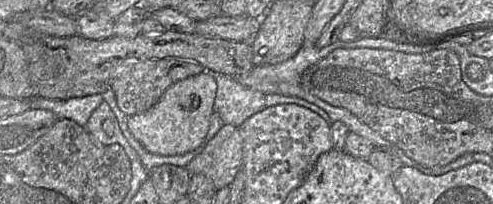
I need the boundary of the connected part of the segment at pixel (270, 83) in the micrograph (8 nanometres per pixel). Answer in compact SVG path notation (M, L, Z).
M381 35L377 38L359 38L358 40L351 42L343 42L338 40L337 42L322 48L318 48L316 45L302 46L302 48L295 56L284 62L274 65L254 66L249 72L237 78L232 78L212 71L207 71L215 79L217 83L217 92L214 102L214 112L219 114L224 125L229 124L239 128L245 121L250 119L252 116L259 114L268 108L268 95L284 95L290 97L298 97L323 109L329 115L333 122L342 122L348 127L350 132L358 134L364 137L365 139L369 140L375 146L375 148L389 148L392 151L392 153L400 159L403 166L414 168L425 175L440 176L452 170L456 170L463 166L469 165L475 161L472 155L473 153L466 153L445 166L436 166L431 168L424 167L410 159L401 149L382 138L377 132L373 131L367 125L362 123L355 115L353 115L348 110L344 108L334 107L328 104L327 102L321 100L320 98L316 97L315 95L309 93L308 91L305 91L302 87L303 73L315 64L317 64L319 61L327 57L334 50L342 48L384 49L399 51L406 54L410 54L412 52L426 53L434 50L442 50L439 48L439 44L426 46L408 45L401 42L396 42L392 39L386 39L384 36Z

